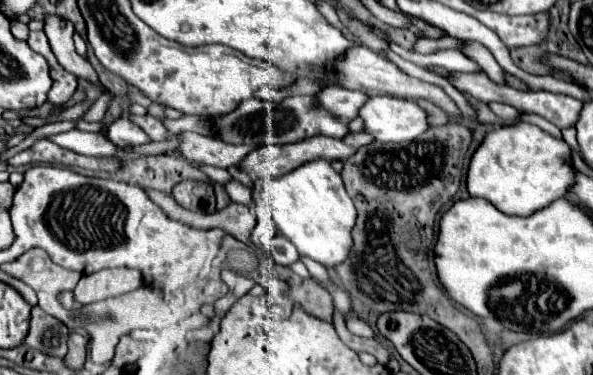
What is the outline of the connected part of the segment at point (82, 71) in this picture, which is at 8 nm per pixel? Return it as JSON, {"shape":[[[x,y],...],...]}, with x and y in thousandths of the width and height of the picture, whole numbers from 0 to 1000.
{"shape":[[[81,43],[74,53],[74,85],[84,107],[84,123],[88,123],[88,139],[94,144],[101,176],[115,192],[121,192],[132,213],[145,213],[159,229],[172,229],[162,187],[155,181],[155,171],[132,149],[128,133],[125,133],[125,69],[115,59],[115,53],[105,53],[98,43]]]}

